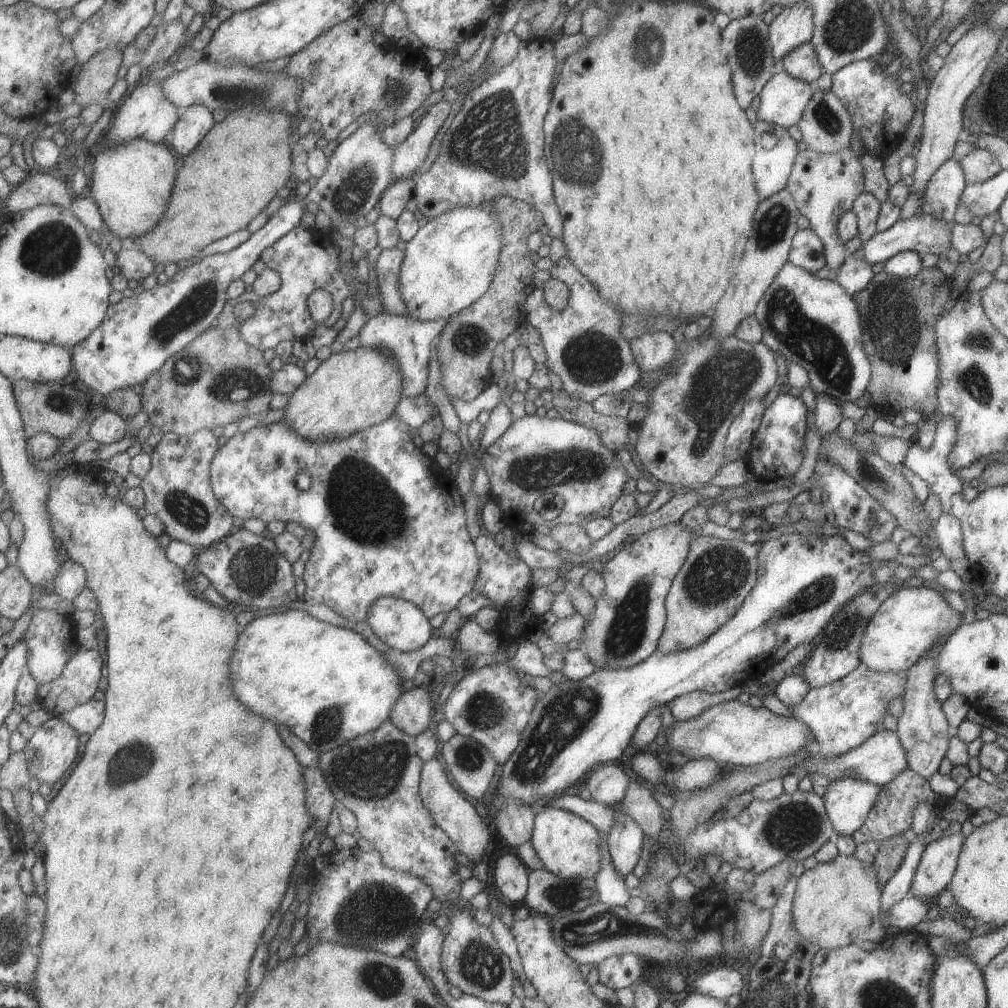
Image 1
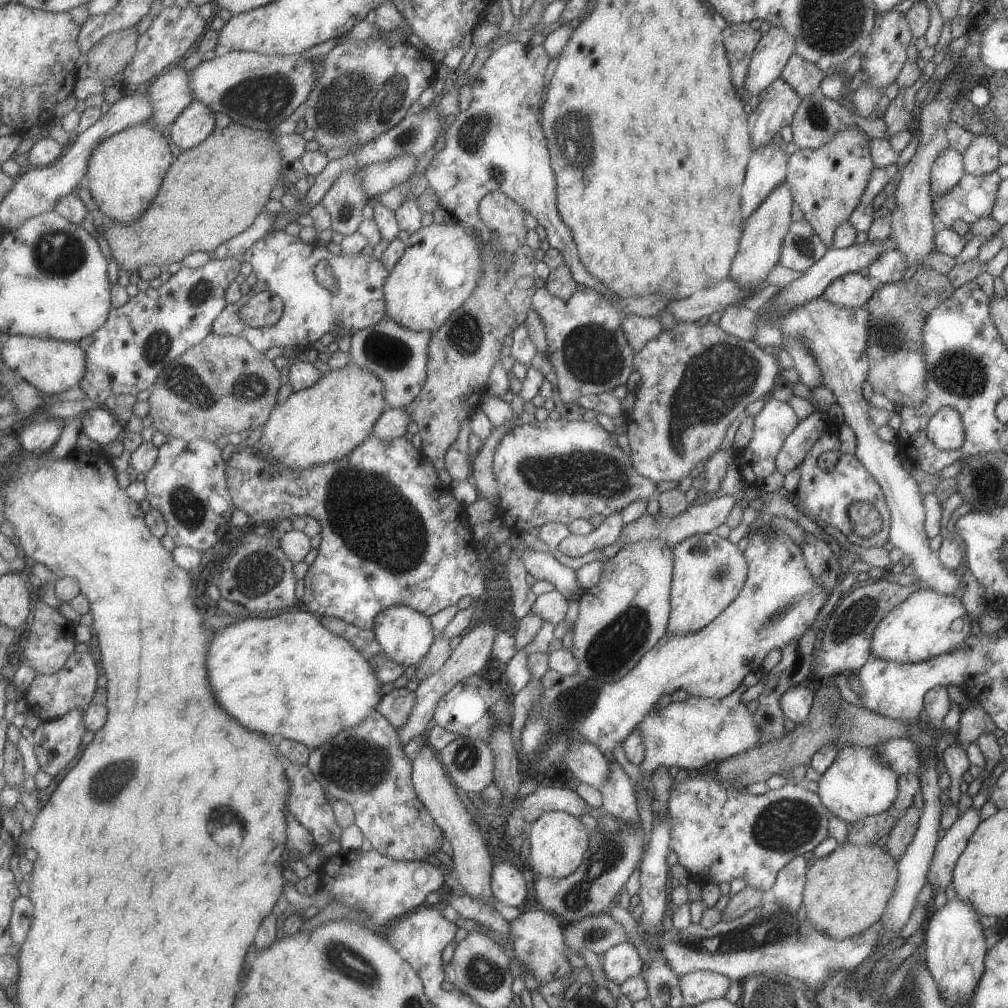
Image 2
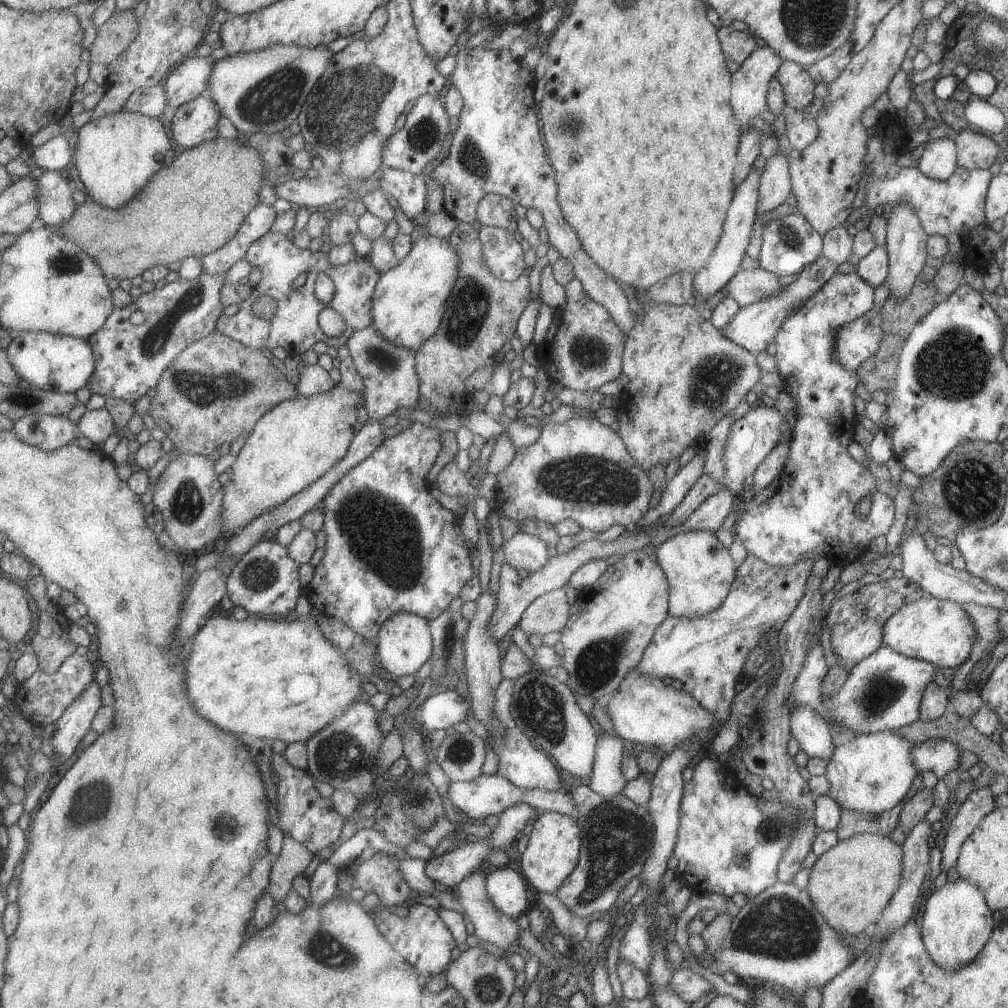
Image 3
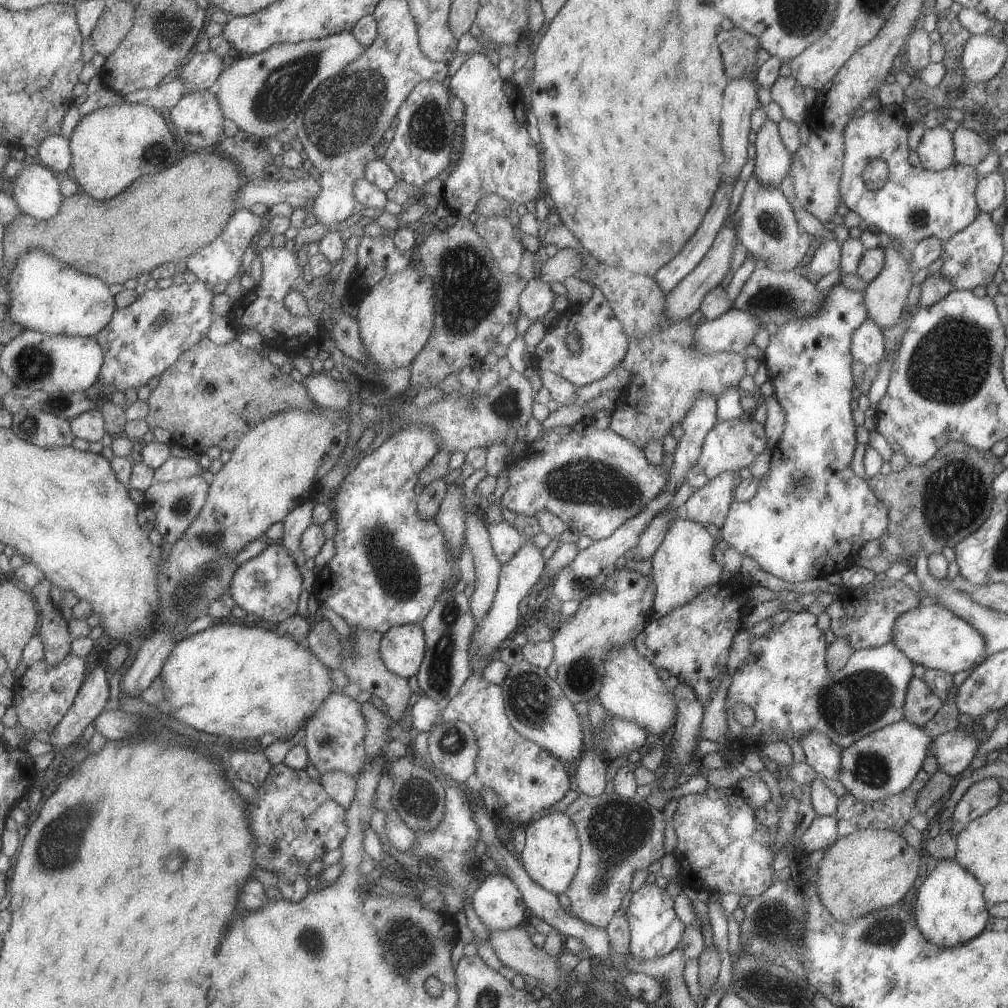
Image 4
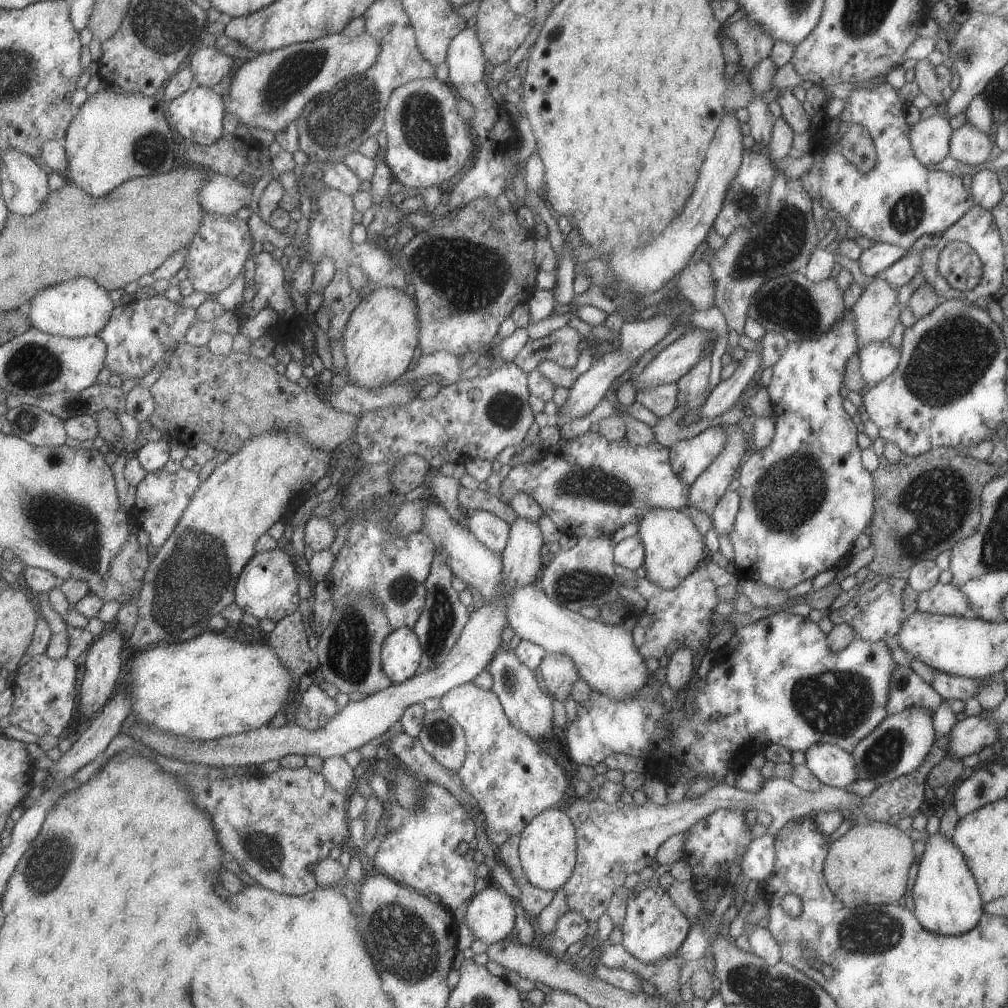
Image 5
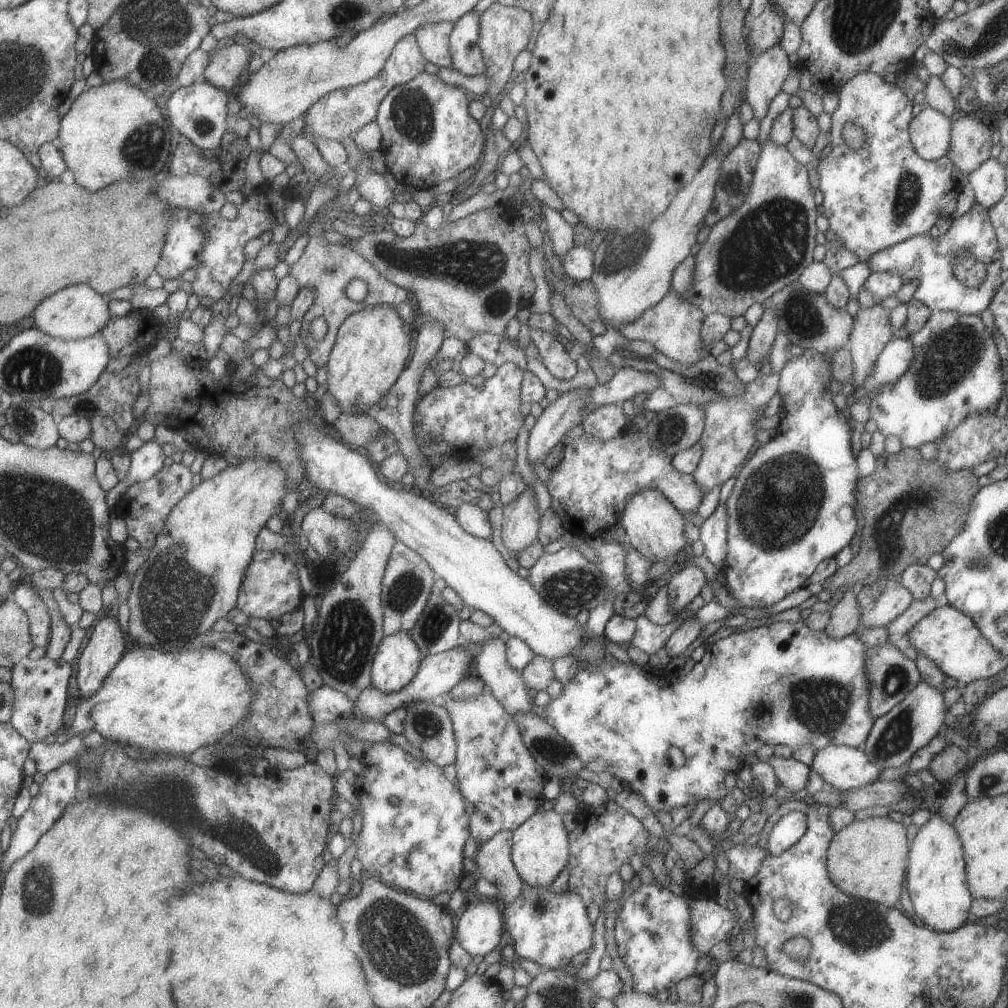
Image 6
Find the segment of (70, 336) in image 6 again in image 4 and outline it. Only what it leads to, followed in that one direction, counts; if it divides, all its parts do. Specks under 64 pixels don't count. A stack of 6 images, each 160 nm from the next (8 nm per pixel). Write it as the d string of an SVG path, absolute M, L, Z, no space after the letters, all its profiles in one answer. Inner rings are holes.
M31 249L19 257L17 266L11 273L11 280L5 289L10 303L10 317L26 329L41 331L52 335L69 335L76 337L95 337L112 321L118 306L116 295L111 294L109 284L102 278L77 270L75 266L65 264L54 254L43 249Z

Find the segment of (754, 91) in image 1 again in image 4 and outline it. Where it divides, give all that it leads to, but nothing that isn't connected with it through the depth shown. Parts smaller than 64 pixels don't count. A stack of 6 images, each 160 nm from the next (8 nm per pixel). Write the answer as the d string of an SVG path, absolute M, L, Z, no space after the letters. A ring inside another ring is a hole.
M737 27L730 30L719 29L718 32L719 52L728 78L754 78L758 69L755 63L755 52L760 48L758 40Z

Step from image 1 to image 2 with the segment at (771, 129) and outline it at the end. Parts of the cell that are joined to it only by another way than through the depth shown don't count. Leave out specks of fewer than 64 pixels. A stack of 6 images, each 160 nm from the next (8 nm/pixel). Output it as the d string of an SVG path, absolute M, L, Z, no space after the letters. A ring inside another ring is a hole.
M772 140L752 150L740 186L741 222L778 184L785 181L788 158L783 148Z

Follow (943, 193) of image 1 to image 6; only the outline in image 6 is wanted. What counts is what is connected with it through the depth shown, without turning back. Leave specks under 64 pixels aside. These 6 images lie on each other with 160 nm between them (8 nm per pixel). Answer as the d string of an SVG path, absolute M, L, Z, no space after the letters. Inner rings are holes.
M924 106L920 112L910 118L908 137L913 150L926 161L945 157L950 145L952 122L949 117Z

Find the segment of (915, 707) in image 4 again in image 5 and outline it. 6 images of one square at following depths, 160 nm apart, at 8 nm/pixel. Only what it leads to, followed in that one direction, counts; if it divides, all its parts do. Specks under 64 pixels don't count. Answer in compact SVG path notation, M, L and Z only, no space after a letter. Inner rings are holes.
M895 665L890 676L886 711L894 715L903 709L925 709L931 716L945 700L911 668Z

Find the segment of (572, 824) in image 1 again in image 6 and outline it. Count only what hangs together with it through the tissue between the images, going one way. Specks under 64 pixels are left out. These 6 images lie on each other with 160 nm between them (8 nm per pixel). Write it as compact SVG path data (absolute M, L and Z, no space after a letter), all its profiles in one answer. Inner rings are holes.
M553 809L540 811L526 818L513 832L510 857L525 885L549 887L557 875L566 868L569 858L568 832L562 816Z

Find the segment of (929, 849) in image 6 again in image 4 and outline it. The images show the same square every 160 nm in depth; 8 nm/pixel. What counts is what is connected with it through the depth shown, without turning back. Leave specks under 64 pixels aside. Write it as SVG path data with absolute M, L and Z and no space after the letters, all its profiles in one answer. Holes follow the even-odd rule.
M938 861L934 870L918 888L915 902L915 922L921 936L932 945L948 949L973 940L985 928L989 918L980 882L956 861Z

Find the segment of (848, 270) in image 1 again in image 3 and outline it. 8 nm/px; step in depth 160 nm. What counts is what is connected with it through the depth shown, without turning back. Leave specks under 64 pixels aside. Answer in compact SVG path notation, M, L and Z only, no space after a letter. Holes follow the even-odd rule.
M837 273L829 278L829 280L819 290L817 290L811 298L808 298L798 309L793 311L790 316L781 323L777 334L773 337L772 342L774 342L776 348L776 353L773 358L777 365L777 373L780 378L783 379L785 392L787 392L797 402L795 410L798 420L795 423L795 427L791 430L790 451L787 460L783 465L784 469L781 470L779 484L777 489L774 491L774 495L765 500L765 502L760 502L754 507L745 508L747 504L746 498L739 500L741 501L741 507L743 507L744 510L739 513L737 524L735 525L735 530L733 532L733 538L738 538L742 542L748 554L752 554L754 557L761 559L769 566L789 566L790 564L799 562L801 559L809 559L812 561L817 555L824 556L828 560L831 559L832 564L845 566L845 564L853 562L853 560L859 561L861 554L868 550L869 541L872 538L887 534L889 526L893 524L893 498L879 492L876 487L874 474L862 463L862 460L855 459L847 453L847 445L853 441L854 428L857 424L857 418L853 408L853 389L857 386L858 378L855 372L848 371L846 368L843 368L835 356L836 330L841 325L851 322L854 318L863 315L866 310L869 310L873 306L873 303L874 287L872 287L868 282L865 282L862 278L859 278L857 273ZM865 496L871 500L869 514L867 514L865 518L858 518L853 514L853 508L855 508L855 504L859 502L859 499L865 498Z

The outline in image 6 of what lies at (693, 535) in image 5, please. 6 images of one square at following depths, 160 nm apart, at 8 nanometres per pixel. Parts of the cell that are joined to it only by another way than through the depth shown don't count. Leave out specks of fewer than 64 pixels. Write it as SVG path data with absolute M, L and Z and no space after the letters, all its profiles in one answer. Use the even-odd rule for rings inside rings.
M643 489L636 492L624 506L617 524L624 530L624 541L651 564L664 558L677 559L678 552L687 546L683 536L683 515L658 490Z

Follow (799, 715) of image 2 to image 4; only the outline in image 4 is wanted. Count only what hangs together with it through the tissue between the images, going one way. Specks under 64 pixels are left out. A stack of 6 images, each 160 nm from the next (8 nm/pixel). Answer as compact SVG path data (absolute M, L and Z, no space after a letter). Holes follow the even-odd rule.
M815 730L802 734L797 740L807 763L817 776L837 780L840 773L841 748Z

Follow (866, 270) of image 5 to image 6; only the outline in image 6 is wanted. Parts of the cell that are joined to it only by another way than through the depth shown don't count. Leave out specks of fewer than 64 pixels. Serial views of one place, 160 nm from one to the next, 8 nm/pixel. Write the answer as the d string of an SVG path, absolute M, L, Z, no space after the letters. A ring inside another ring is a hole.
M973 203L963 215L952 218L943 236L932 238L927 233L915 235L898 242L893 246L875 251L867 260L871 273L877 271L895 271L901 275L902 284L915 282L917 284L912 298L919 300L933 311L955 311L959 314L978 315L988 308L995 291L1002 283L1000 248L993 225L990 223L988 209ZM959 251L967 251L986 266L986 277L978 287L966 287L952 275L954 256Z

